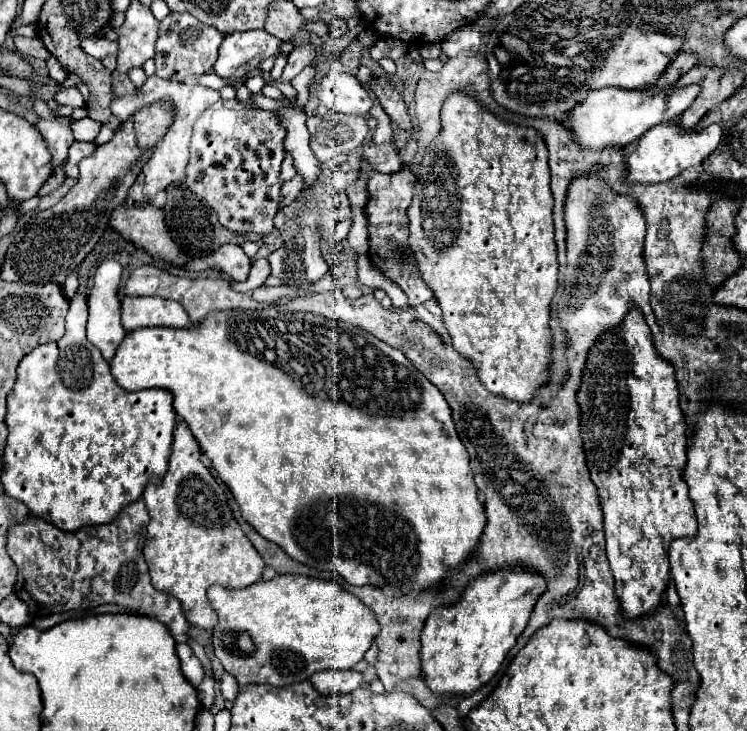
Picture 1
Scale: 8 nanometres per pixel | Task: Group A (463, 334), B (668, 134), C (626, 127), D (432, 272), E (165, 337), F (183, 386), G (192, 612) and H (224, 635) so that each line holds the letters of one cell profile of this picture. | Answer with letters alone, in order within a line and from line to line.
A D
B
C
E F
G
H

